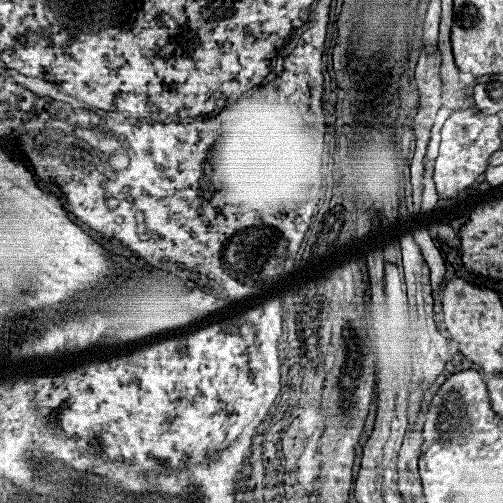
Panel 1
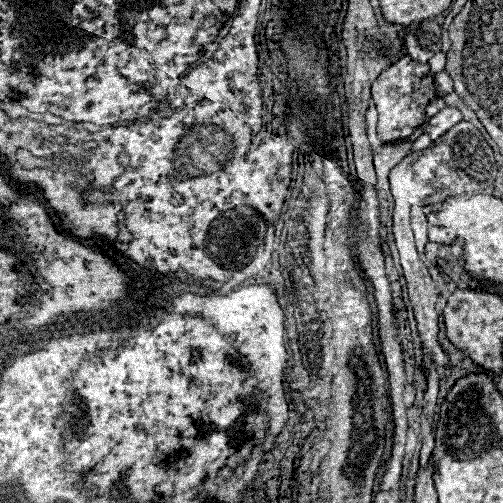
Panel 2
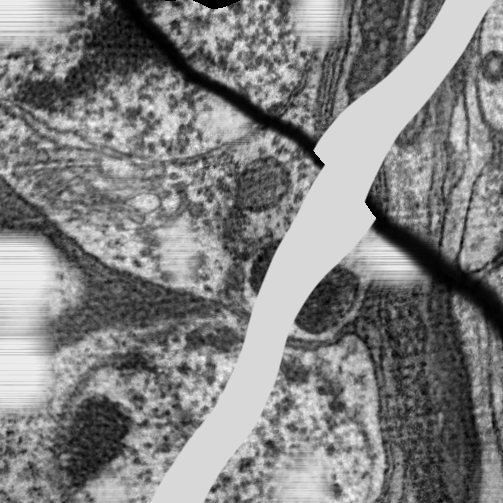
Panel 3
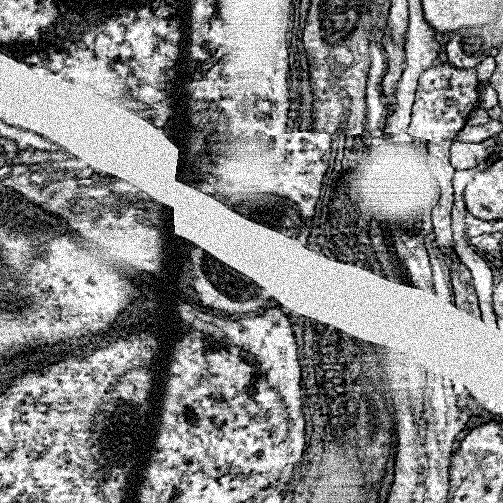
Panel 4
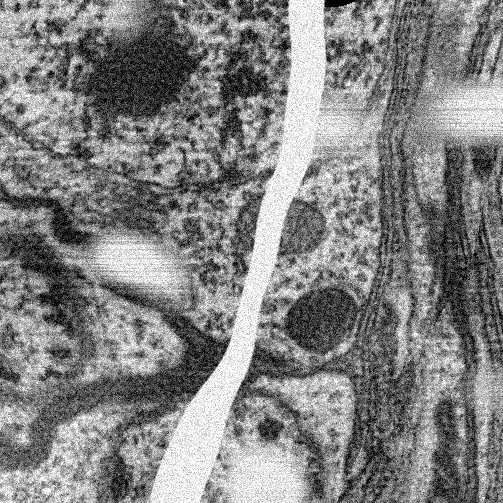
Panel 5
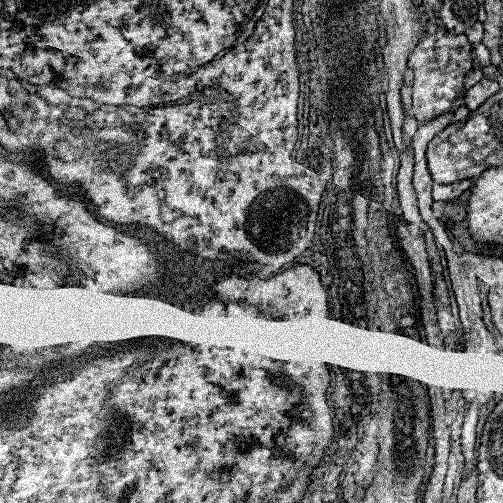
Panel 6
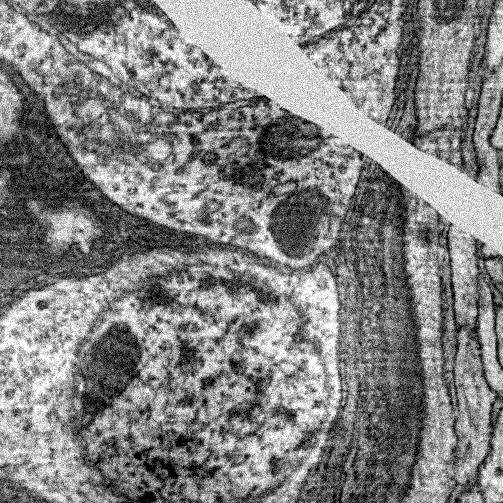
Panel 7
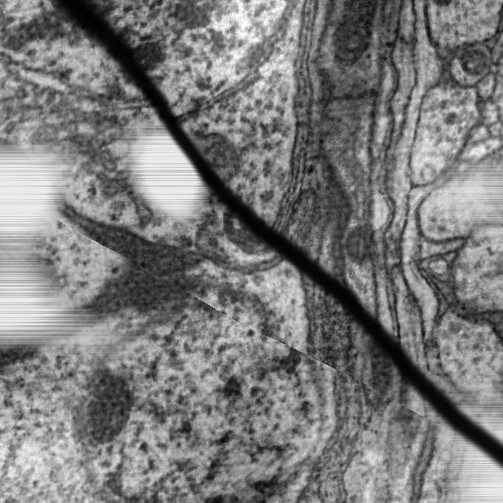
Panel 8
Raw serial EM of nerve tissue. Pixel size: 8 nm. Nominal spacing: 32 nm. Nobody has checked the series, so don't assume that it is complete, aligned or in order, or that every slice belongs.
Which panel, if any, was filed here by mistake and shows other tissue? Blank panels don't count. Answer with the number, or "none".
none

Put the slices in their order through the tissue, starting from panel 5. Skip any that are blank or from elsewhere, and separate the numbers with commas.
5, 2, 6, 1, 8, 4, 3, 7

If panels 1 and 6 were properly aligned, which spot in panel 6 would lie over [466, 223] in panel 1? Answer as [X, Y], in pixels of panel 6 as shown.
[469, 197]

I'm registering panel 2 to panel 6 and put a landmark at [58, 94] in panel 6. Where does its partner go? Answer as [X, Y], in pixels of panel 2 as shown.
[18, 110]

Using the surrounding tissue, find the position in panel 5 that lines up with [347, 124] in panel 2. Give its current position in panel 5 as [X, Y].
[465, 233]

